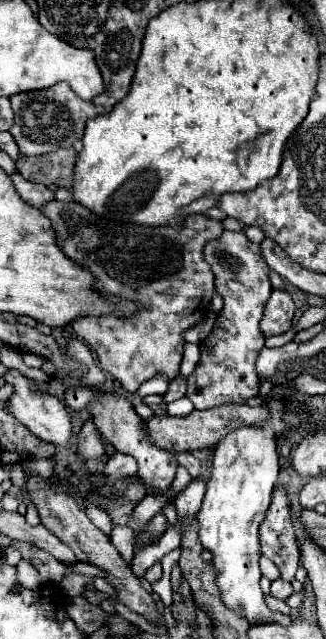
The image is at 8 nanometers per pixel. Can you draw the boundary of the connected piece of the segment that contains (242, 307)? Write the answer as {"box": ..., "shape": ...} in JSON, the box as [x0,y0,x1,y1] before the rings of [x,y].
{"box":[186,231,272,409],"shape":[[[224,231],[216,241],[204,247],[204,257],[216,275],[216,291],[224,299],[224,307],[218,313],[212,333],[200,343],[200,363],[188,377],[186,397],[196,409],[210,409],[226,403],[244,405],[258,395],[260,383],[254,371],[254,359],[264,347],[260,321],[264,305],[272,293],[270,267],[262,259],[262,249],[252,243],[244,231]]]}

